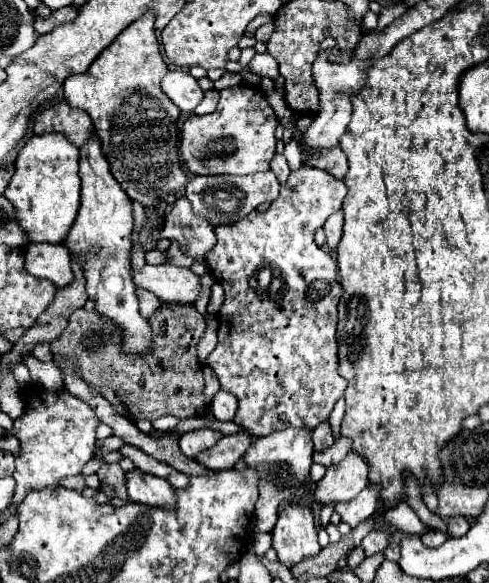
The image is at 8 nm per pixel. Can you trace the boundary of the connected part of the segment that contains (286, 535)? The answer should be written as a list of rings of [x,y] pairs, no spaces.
[[[291,503],[281,511],[273,529],[273,549],[285,567],[293,567],[321,551],[311,505]]]

